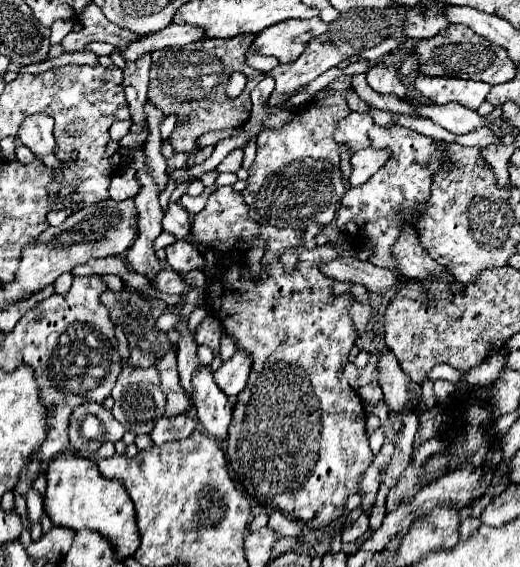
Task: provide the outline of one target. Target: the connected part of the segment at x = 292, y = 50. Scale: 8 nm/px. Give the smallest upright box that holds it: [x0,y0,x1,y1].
[253,19,331,63]

